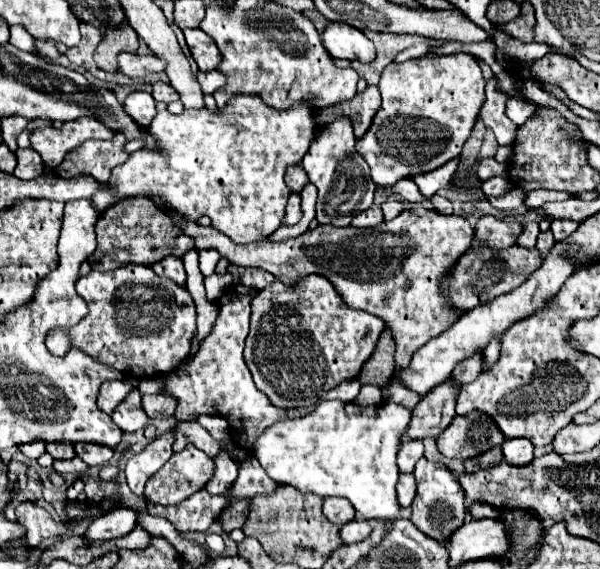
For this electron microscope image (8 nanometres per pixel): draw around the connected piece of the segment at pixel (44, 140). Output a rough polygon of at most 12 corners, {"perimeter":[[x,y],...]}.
{"perimeter":[[96,118],[36,128],[30,146],[44,166],[62,164],[86,140],[112,140]]}

